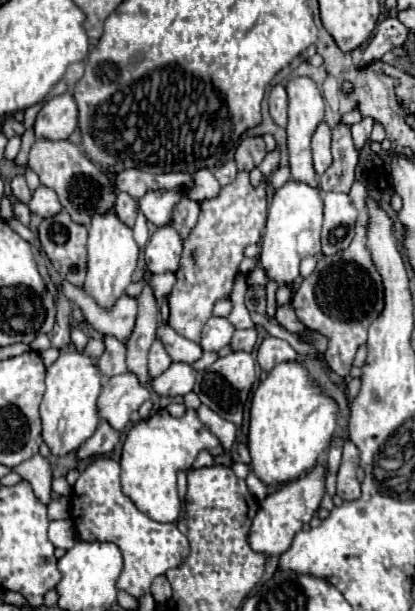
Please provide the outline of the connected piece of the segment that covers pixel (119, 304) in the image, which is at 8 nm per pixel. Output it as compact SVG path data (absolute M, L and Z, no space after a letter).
M60 280L60 288L64 292L64 296L68 300L72 300L76 306L82 308L84 318L88 320L88 324L92 324L100 334L104 336L114 336L122 342L128 340L132 328L134 328L134 320L136 320L136 312L138 312L138 302L132 296L120 296L114 304L114 308L104 310L100 308L90 296L86 296L82 292L82 288L72 286L66 280Z

